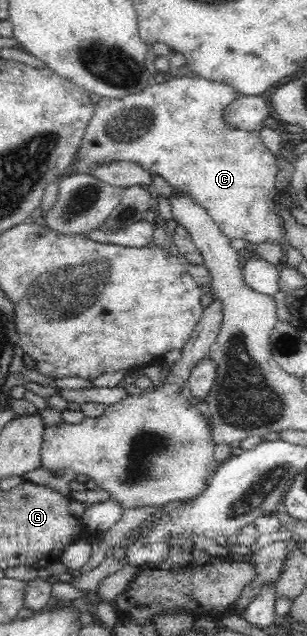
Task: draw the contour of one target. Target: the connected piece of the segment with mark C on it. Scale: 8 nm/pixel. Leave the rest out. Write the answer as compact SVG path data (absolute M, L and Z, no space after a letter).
M182 75L182 79L168 79L166 83L151 82L146 89L140 93L127 94L126 97L101 97L99 102L94 105L94 115L87 125L86 133L84 134L81 148L77 153L76 163L72 163L67 169L66 174L85 174L91 175L91 169L98 166L99 163L108 162L133 162L146 169L153 176L160 176L168 181L176 193L182 193L183 197L190 197L196 205L202 205L202 208L210 215L215 225L222 231L222 234L230 239L242 239L243 241L253 244L278 244L282 247L282 227L280 217L277 213L278 191L275 187L276 175L278 175L278 167L276 166L277 159L266 148L262 138L260 138L259 131L241 131L240 129L233 129L232 125L224 120L225 107L230 105L230 102L235 98L242 97L242 94L234 91L234 88L223 84L222 82L215 82L206 78L202 79L188 79L187 75Z

